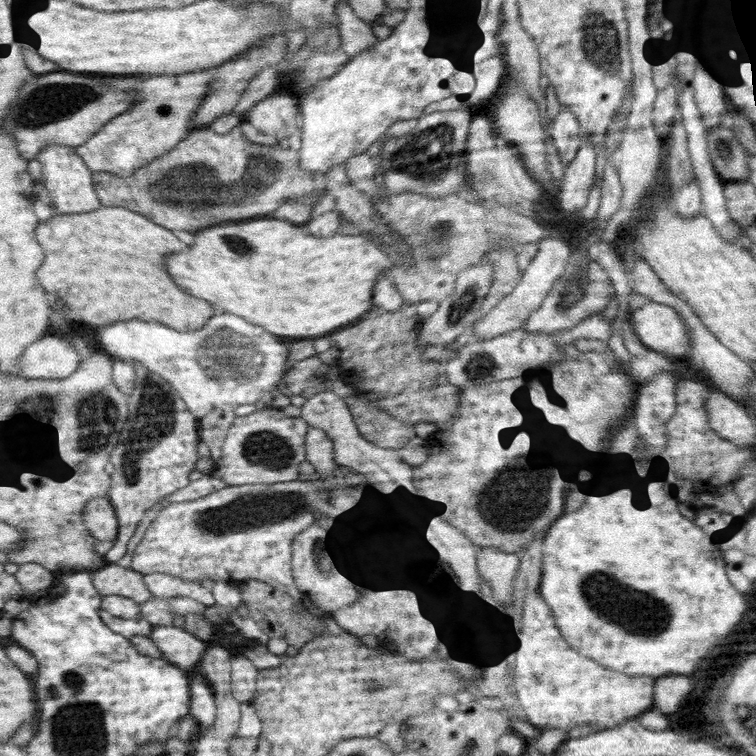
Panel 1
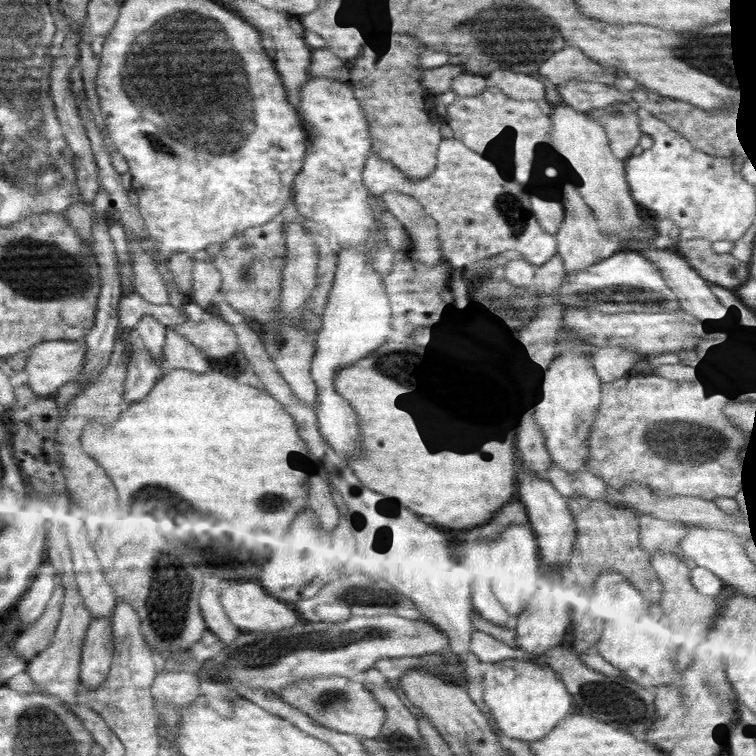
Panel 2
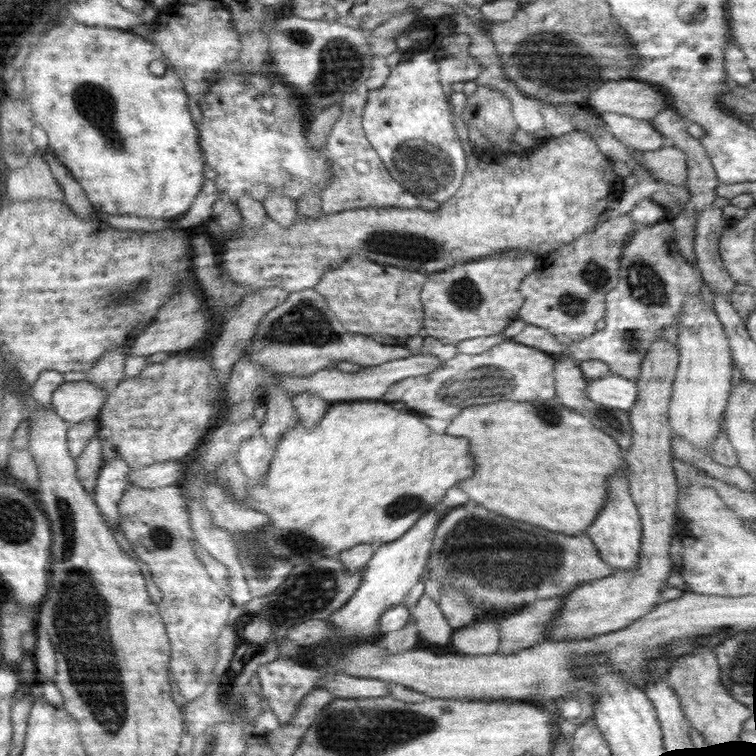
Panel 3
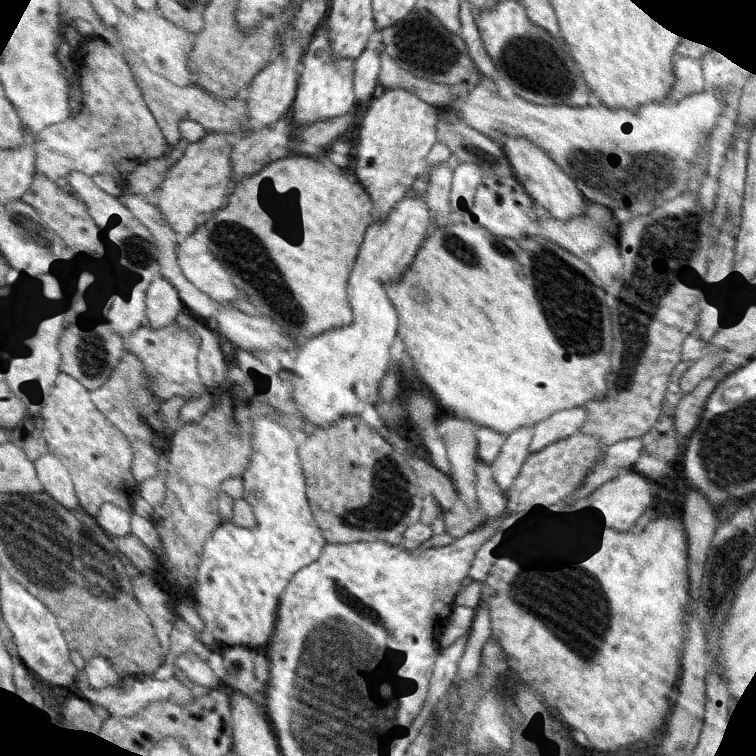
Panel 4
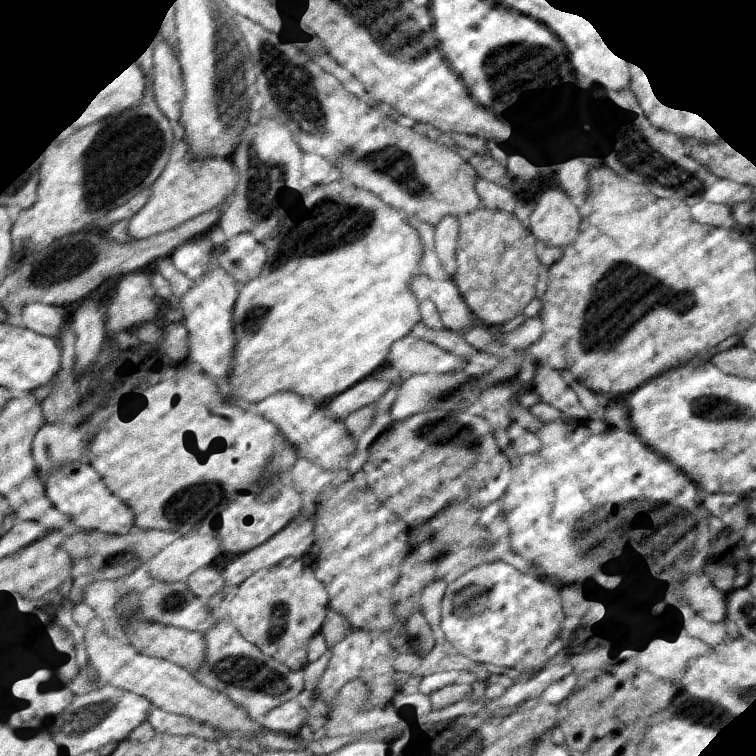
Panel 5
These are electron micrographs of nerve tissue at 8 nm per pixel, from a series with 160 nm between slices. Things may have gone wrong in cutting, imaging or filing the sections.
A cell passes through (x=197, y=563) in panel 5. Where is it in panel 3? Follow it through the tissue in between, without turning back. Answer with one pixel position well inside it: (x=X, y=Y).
(x=611, y=391)

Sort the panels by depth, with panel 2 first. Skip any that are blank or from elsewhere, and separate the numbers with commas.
2, 4, 5, 3, 1

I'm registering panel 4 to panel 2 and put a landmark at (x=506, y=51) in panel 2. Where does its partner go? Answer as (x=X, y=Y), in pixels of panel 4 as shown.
(x=53, y=531)

